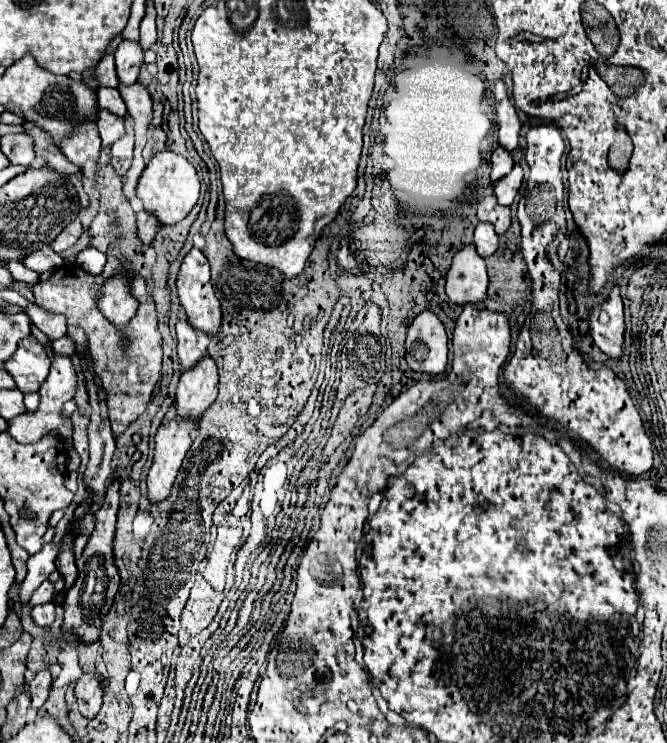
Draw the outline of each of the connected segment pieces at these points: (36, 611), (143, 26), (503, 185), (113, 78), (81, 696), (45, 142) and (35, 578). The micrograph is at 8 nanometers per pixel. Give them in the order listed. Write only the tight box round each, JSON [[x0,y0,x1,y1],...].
[[32,603,54,627],[140,3,156,49],[494,165,522,205],[96,55,118,87],[76,675,102,719],[24,121,80,175],[20,543,60,603]]

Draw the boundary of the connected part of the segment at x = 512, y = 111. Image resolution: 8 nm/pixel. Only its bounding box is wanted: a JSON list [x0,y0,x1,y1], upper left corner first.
[494,81,522,151]

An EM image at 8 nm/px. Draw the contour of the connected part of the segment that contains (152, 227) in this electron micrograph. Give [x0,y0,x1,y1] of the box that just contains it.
[136,211,156,247]

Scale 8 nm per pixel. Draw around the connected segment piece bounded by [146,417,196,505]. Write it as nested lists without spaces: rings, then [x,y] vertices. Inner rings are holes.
[[[176,417],[168,423],[168,425],[162,425],[156,433],[156,447],[154,447],[154,461],[152,461],[152,467],[148,469],[148,477],[146,477],[146,483],[148,483],[148,499],[150,503],[160,503],[164,499],[170,497],[170,489],[172,489],[172,483],[178,475],[178,469],[186,457],[186,451],[190,449],[192,445],[192,433],[196,429],[188,429],[188,425],[180,425],[180,421],[176,421]]]

